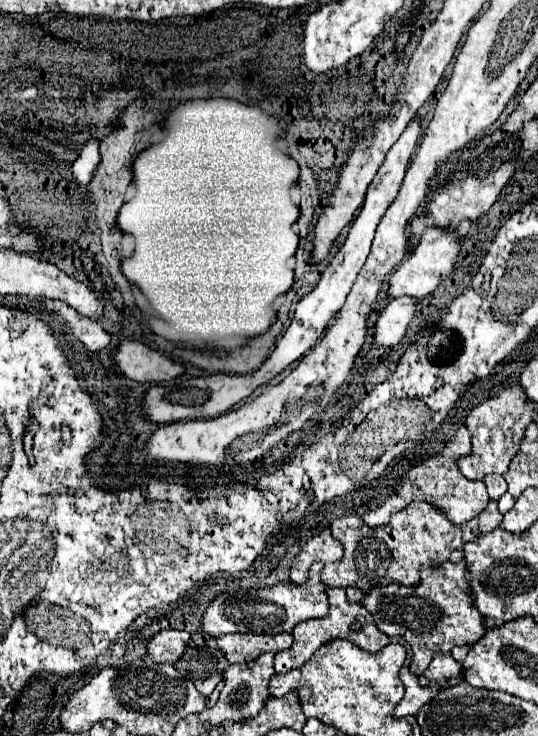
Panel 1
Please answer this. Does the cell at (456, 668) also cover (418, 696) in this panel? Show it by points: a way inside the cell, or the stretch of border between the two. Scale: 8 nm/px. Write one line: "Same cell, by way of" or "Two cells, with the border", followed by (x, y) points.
Two cells, with the border (418, 676), (419, 683), (423, 687), (427, 687), (429, 683), (437, 683), (437, 685), (439, 685), (440, 687), (440, 690)

